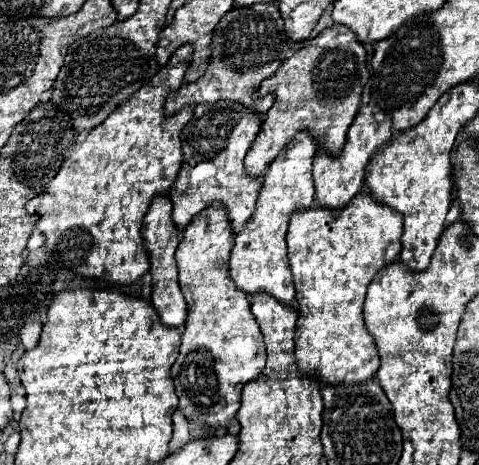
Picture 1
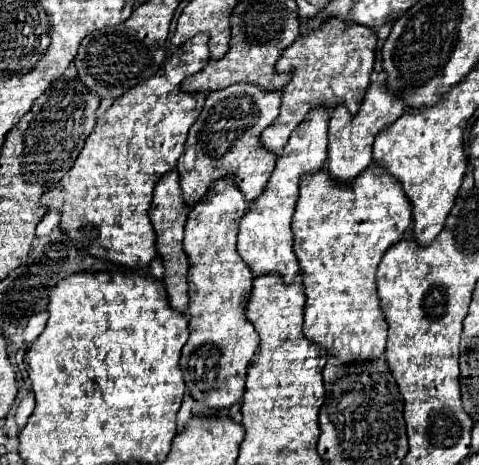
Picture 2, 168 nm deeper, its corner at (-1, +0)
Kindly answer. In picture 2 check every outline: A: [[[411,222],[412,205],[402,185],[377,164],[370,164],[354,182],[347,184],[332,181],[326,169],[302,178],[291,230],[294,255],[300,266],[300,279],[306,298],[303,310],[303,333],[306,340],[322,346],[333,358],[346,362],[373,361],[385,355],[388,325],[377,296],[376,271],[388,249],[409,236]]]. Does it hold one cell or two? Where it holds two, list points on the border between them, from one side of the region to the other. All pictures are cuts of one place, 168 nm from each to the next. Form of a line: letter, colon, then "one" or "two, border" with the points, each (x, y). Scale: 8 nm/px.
A: one

